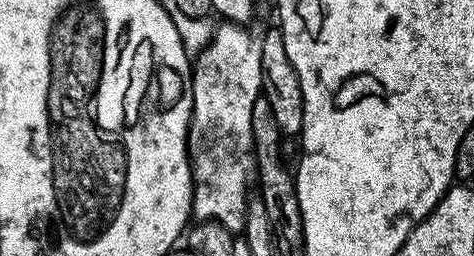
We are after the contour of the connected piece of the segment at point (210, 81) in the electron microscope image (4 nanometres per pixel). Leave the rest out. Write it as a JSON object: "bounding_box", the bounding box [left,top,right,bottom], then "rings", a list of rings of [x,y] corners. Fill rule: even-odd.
{"bounding_box":[186,22,262,234],"rings":[[[222,22],[213,29],[213,35],[208,40],[205,48],[197,53],[192,64],[189,86],[192,90],[192,110],[190,111],[190,128],[186,132],[186,155],[190,158],[190,179],[194,182],[194,193],[192,194],[192,216],[195,221],[215,220],[222,224],[229,232],[238,234],[246,226],[246,203],[252,199],[250,192],[250,180],[255,179],[256,165],[254,162],[254,139],[252,138],[252,106],[262,91],[262,63],[260,62],[260,50],[262,49],[261,39],[250,33],[249,27],[241,24]]]}

